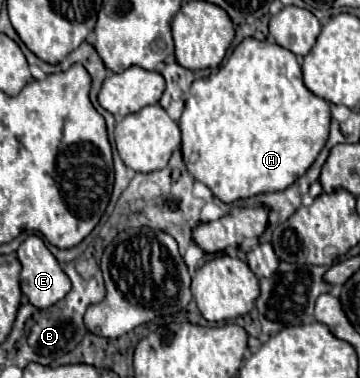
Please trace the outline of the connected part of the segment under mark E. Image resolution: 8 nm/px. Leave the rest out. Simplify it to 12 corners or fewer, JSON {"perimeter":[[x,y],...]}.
{"perimeter":[[41,237],[19,245],[21,291],[47,309],[71,281]]}

